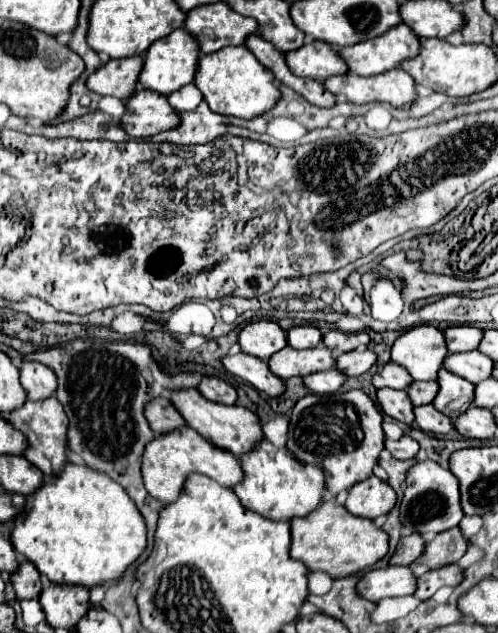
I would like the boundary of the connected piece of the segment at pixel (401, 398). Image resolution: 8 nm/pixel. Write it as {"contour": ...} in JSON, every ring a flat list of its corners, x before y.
{"contour":[[379,388,377,390,377,400,379,400,379,406,385,414,389,414,391,418,395,418,399,422,413,424,413,404,411,404,405,390]]}

